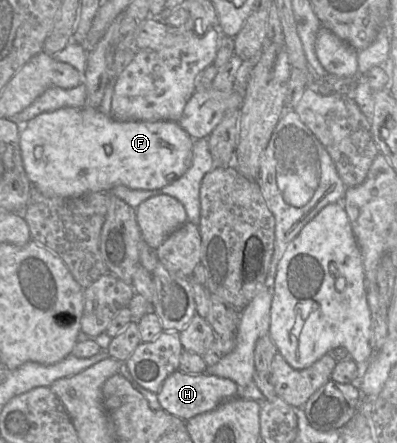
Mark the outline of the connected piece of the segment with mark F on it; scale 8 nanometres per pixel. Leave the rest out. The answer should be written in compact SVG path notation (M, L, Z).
M66 107L53 112L42 113L25 126L20 127L20 150L23 166L32 186L35 186L46 197L80 197L95 192L110 192L114 187L123 185L134 190L161 189L180 178L188 169L192 158L192 146L194 139L174 121L120 121L112 116L103 114L99 109L82 107Z

